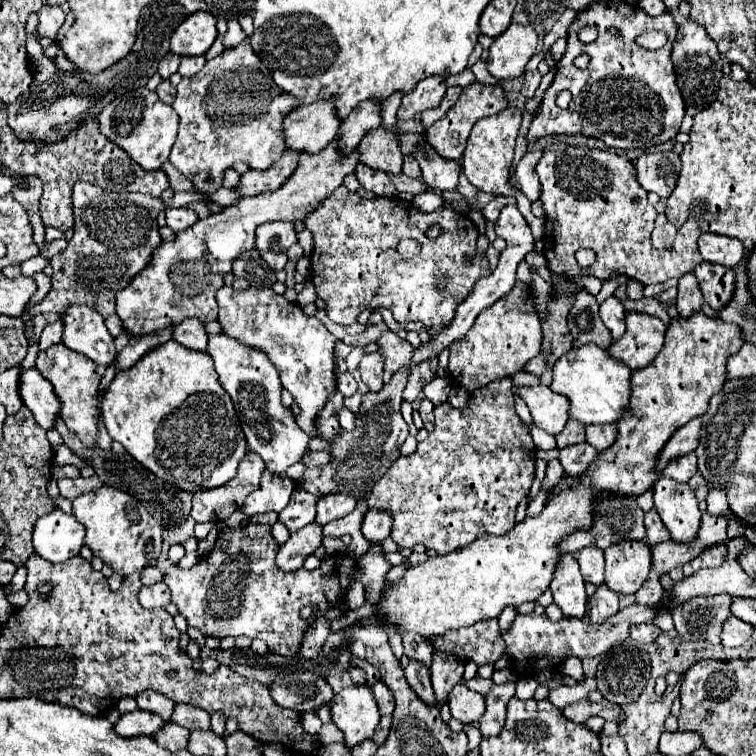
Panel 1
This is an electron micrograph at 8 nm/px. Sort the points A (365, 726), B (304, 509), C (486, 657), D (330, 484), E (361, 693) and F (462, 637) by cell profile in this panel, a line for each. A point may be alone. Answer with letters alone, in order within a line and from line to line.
A E
B
C F
D

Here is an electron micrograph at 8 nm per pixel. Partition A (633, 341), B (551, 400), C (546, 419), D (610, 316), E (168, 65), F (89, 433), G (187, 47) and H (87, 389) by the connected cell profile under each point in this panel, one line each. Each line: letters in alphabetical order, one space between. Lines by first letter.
A
B C
D
E
F H
G

